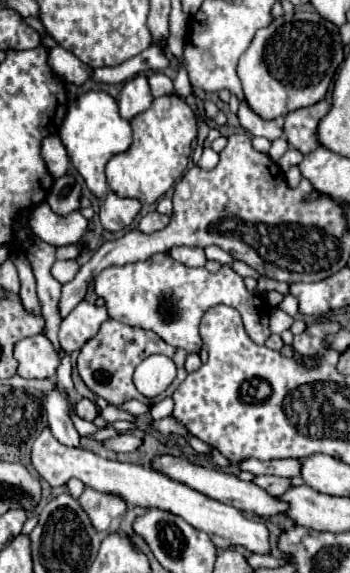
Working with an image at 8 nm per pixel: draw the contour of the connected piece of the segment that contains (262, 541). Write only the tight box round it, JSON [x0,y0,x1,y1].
[32,427,270,555]

